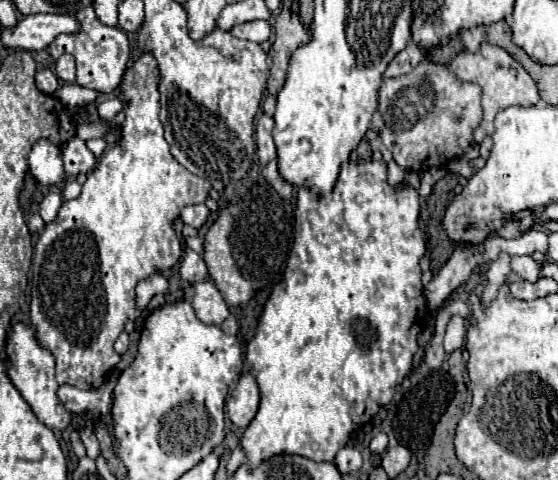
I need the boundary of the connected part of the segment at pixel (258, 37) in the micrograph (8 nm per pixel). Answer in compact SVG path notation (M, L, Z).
M264 20L244 22L244 24L238 24L230 30L230 34L234 34L236 38L244 38L244 40L252 40L252 42L264 42L270 38L270 33L270 24Z

